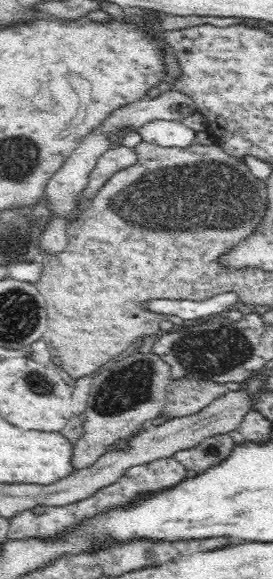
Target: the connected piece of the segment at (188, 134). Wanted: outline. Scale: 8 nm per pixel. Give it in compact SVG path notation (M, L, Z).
M154 119L137 129L142 140L163 147L188 147L195 139L195 130L186 127L184 121Z

